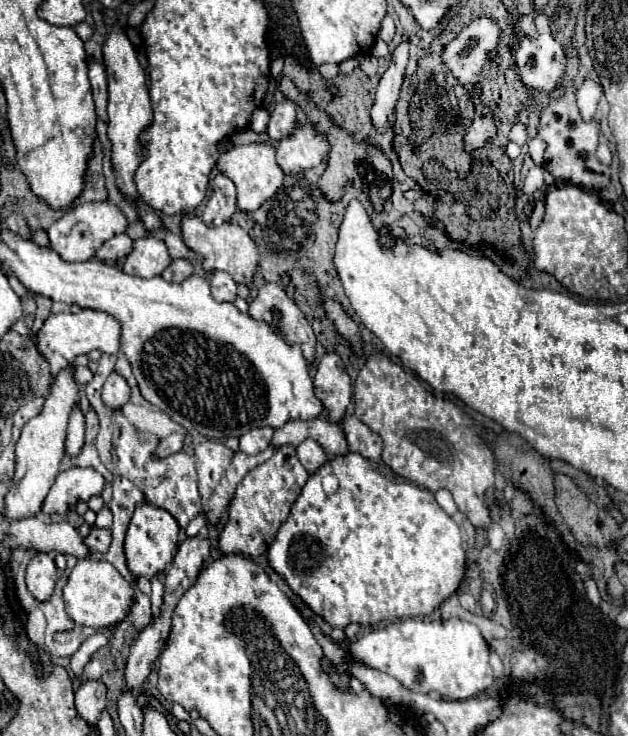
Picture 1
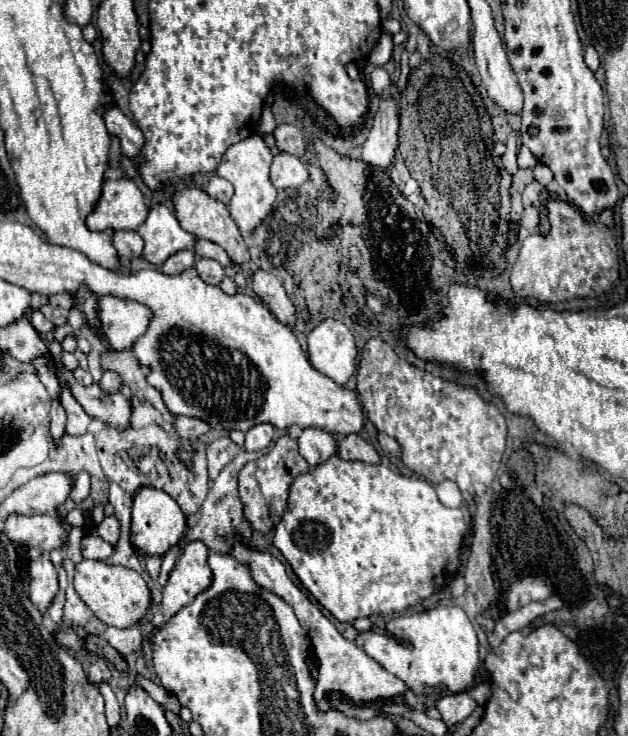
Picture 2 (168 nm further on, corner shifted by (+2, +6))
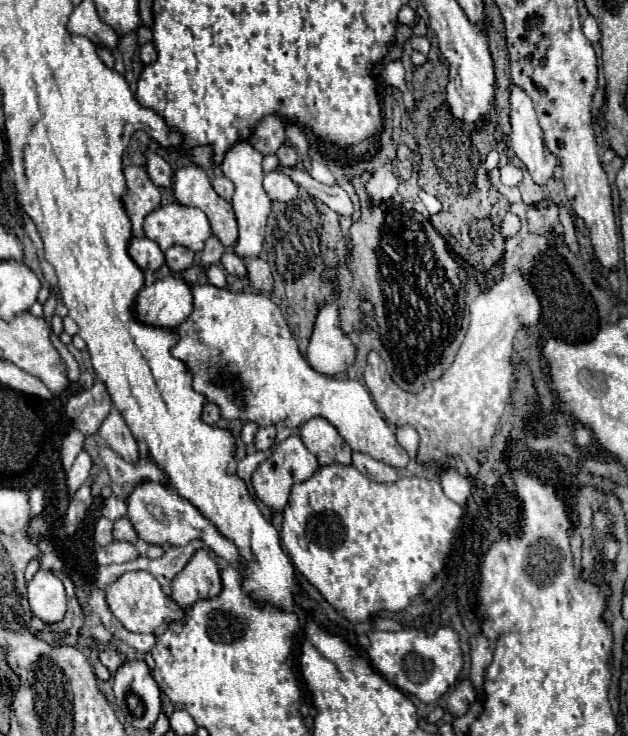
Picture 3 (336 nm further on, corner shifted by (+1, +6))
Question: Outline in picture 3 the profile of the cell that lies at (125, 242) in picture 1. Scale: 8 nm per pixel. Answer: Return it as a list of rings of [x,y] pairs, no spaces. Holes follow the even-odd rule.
[[[146,237],[144,239],[132,239],[128,253],[136,261],[136,265],[144,271],[158,271],[164,265],[162,251],[160,251],[158,243],[154,243]]]

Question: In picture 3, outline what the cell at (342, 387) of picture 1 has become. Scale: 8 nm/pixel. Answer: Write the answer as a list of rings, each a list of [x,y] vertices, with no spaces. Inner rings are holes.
[[[334,297],[318,307],[314,331],[306,351],[308,363],[324,375],[336,375],[346,371],[356,357],[356,347],[340,329],[338,305]]]

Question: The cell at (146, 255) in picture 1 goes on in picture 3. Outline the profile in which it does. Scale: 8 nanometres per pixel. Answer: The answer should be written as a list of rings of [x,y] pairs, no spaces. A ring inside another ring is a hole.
[[[170,203],[158,207],[144,221],[146,237],[156,241],[162,251],[172,245],[184,245],[192,251],[202,251],[204,241],[212,235],[208,217],[196,207]]]

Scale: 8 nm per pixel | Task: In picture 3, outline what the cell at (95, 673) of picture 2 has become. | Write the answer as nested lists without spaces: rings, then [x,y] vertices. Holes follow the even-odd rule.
[[[106,649],[100,653],[100,661],[102,665],[106,665],[110,671],[116,671],[116,667],[120,667],[120,663],[124,661],[124,657],[116,651],[116,649]]]

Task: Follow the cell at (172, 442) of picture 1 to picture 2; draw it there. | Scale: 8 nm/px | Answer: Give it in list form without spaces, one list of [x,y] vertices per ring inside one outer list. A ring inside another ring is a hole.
[[[175,417],[173,429],[181,439],[197,439],[209,431],[207,423],[203,423],[201,419],[191,419],[191,417]]]

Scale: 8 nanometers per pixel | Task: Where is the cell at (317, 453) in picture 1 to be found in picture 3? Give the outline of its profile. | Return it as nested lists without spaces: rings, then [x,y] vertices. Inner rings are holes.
[[[314,417],[306,421],[300,427],[300,437],[306,449],[314,453],[322,465],[332,465],[332,463],[350,465],[352,463],[352,449],[340,437],[336,427],[322,417]]]

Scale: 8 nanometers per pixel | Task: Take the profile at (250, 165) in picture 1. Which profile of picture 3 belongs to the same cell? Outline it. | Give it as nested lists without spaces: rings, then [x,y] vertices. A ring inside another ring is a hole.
[[[242,141],[226,153],[220,167],[222,167],[222,173],[236,185],[236,193],[232,197],[232,207],[234,207],[234,213],[238,219],[240,233],[238,233],[238,241],[232,249],[238,257],[258,257],[258,253],[262,251],[262,241],[264,241],[264,233],[266,233],[266,219],[268,219],[270,207],[272,207],[272,199],[268,199],[268,195],[262,187],[262,155],[248,141]]]

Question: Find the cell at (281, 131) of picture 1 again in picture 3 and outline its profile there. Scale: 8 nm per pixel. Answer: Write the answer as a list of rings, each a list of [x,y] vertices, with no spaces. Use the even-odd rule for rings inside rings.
[[[284,143],[284,145],[280,147],[280,151],[276,151],[276,157],[278,157],[280,165],[286,165],[286,167],[296,167],[296,163],[298,163],[296,149],[294,149],[290,143]]]

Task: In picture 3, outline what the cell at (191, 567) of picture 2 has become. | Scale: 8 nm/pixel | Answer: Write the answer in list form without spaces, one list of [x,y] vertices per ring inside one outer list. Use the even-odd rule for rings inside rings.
[[[200,549],[190,559],[188,567],[184,567],[172,581],[172,599],[178,601],[178,605],[184,609],[192,607],[200,599],[218,597],[220,591],[222,579],[218,565],[204,549]]]

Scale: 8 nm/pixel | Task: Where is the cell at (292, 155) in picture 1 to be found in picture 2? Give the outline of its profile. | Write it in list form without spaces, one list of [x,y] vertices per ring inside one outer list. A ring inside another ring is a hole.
[[[277,153],[271,165],[271,183],[277,189],[287,189],[287,187],[299,187],[305,183],[309,177],[309,167],[303,163],[297,155],[291,153]]]

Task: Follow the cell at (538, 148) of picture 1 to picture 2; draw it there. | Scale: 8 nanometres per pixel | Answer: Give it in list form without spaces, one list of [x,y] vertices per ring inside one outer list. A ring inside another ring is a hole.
[[[521,145],[519,147],[519,155],[517,155],[517,165],[519,167],[529,167],[529,169],[533,169],[535,165],[537,165],[537,159],[535,159],[535,155],[525,147],[525,145]]]

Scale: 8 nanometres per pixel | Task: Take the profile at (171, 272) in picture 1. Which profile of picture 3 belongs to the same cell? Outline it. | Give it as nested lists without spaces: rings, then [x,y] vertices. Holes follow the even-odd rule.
[[[172,245],[166,251],[166,265],[174,271],[174,273],[182,273],[184,269],[188,269],[194,261],[194,251],[182,247],[182,245]]]

